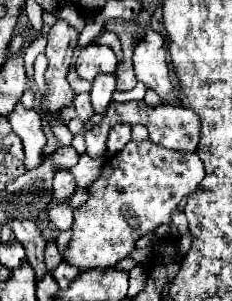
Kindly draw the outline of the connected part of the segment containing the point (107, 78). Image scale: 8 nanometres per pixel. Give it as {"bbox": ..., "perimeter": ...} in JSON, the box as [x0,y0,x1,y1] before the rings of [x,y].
{"bbox":[91,73,117,115],"perimeter":[[[101,73],[95,77],[91,87],[91,103],[95,113],[103,115],[111,103],[111,95],[117,89],[117,75],[115,73]]]}

